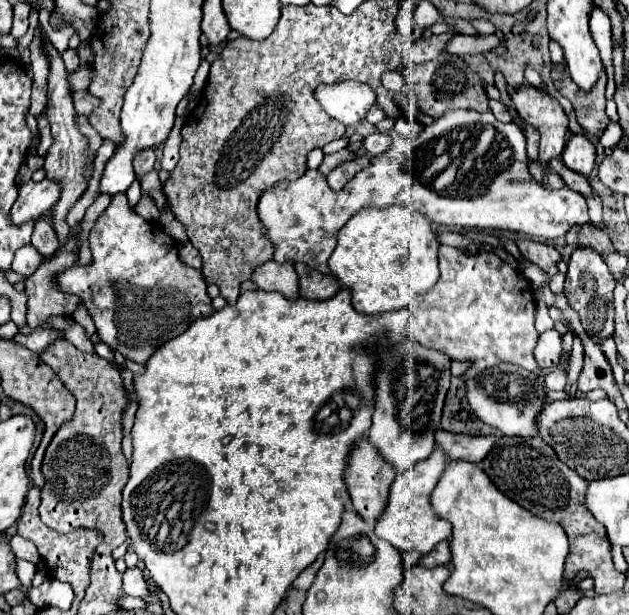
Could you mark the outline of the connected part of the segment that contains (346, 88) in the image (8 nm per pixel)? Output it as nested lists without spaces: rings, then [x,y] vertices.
[[[356,81],[318,85],[314,95],[320,101],[322,109],[346,127],[362,121],[368,109],[376,103],[376,93],[372,91],[372,87]]]

